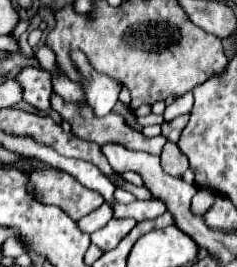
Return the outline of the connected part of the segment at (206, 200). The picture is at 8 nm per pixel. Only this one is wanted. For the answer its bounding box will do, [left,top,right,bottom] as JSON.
[191,190,213,214]

